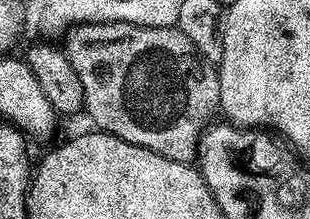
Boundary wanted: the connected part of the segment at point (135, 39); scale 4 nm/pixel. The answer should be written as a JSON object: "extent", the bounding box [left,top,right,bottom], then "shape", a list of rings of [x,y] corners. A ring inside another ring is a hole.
{"extent":[64,21,220,162],"shape":[[[87,21],[73,26],[65,34],[64,48],[72,67],[76,67],[76,75],[80,75],[80,84],[84,87],[84,113],[95,121],[97,128],[104,133],[114,133],[120,139],[128,143],[136,143],[140,147],[148,147],[148,151],[156,151],[156,155],[164,155],[168,159],[193,162],[198,156],[198,141],[204,130],[211,124],[214,109],[219,108],[218,96],[220,95],[220,83],[218,82],[217,68],[211,62],[199,55],[198,49],[176,27],[148,27],[147,25],[133,25],[127,21]]]}

